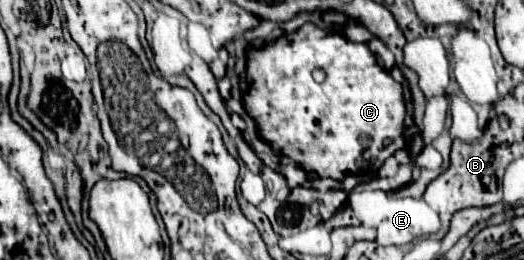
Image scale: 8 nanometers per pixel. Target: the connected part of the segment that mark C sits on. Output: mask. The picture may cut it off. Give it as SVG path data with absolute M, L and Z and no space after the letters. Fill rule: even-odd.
M309 23L263 49L251 49L247 53L247 79L249 91L245 95L245 109L257 121L261 137L271 143L275 153L293 159L307 173L313 171L319 177L343 181L347 175L375 171L387 157L405 147L405 101L401 85L377 63L377 57L365 43L347 41L337 33L327 33ZM315 69L325 71L323 83L315 83L311 75ZM315 119L319 119L321 125L315 125Z

